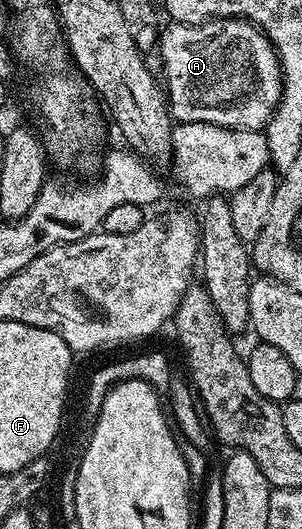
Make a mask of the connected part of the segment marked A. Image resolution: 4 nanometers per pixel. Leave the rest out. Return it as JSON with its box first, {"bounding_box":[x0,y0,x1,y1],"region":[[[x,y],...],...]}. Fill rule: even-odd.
{"bounding_box":[157,18,283,131],"region":[[[212,18],[210,22],[202,22],[196,26],[186,26],[183,22],[168,25],[160,33],[157,52],[163,58],[161,71],[162,81],[165,83],[165,97],[171,111],[171,117],[175,122],[200,122],[201,124],[213,124],[214,126],[231,126],[235,130],[262,131],[267,121],[271,119],[271,113],[277,108],[277,104],[283,95],[283,73],[279,67],[279,56],[275,52],[275,45],[263,35],[262,30],[243,18]]]}

